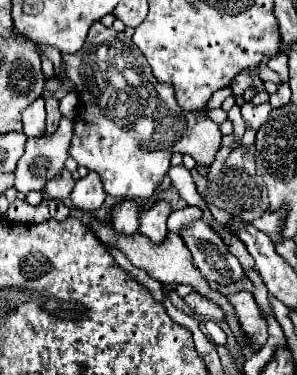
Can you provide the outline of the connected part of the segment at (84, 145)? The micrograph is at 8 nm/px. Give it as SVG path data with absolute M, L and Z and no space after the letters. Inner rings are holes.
M96 22L90 28L84 48L76 54L62 56L62 60L66 66L66 76L80 90L80 108L74 118L74 136L72 136L70 156L78 162L78 166L98 172L102 178L104 190L110 196L118 200L150 198L154 194L154 188L162 182L162 178L168 172L168 150L190 154L198 166L212 166L222 142L222 132L218 124L212 122L206 114L184 112L176 104L174 90L166 84L160 84L152 76L152 70L148 68L144 54L136 48L136 44L124 32L116 32L114 28L106 28L100 22ZM104 44L110 44L108 46L110 58L104 58L104 56L98 58L98 50Z

